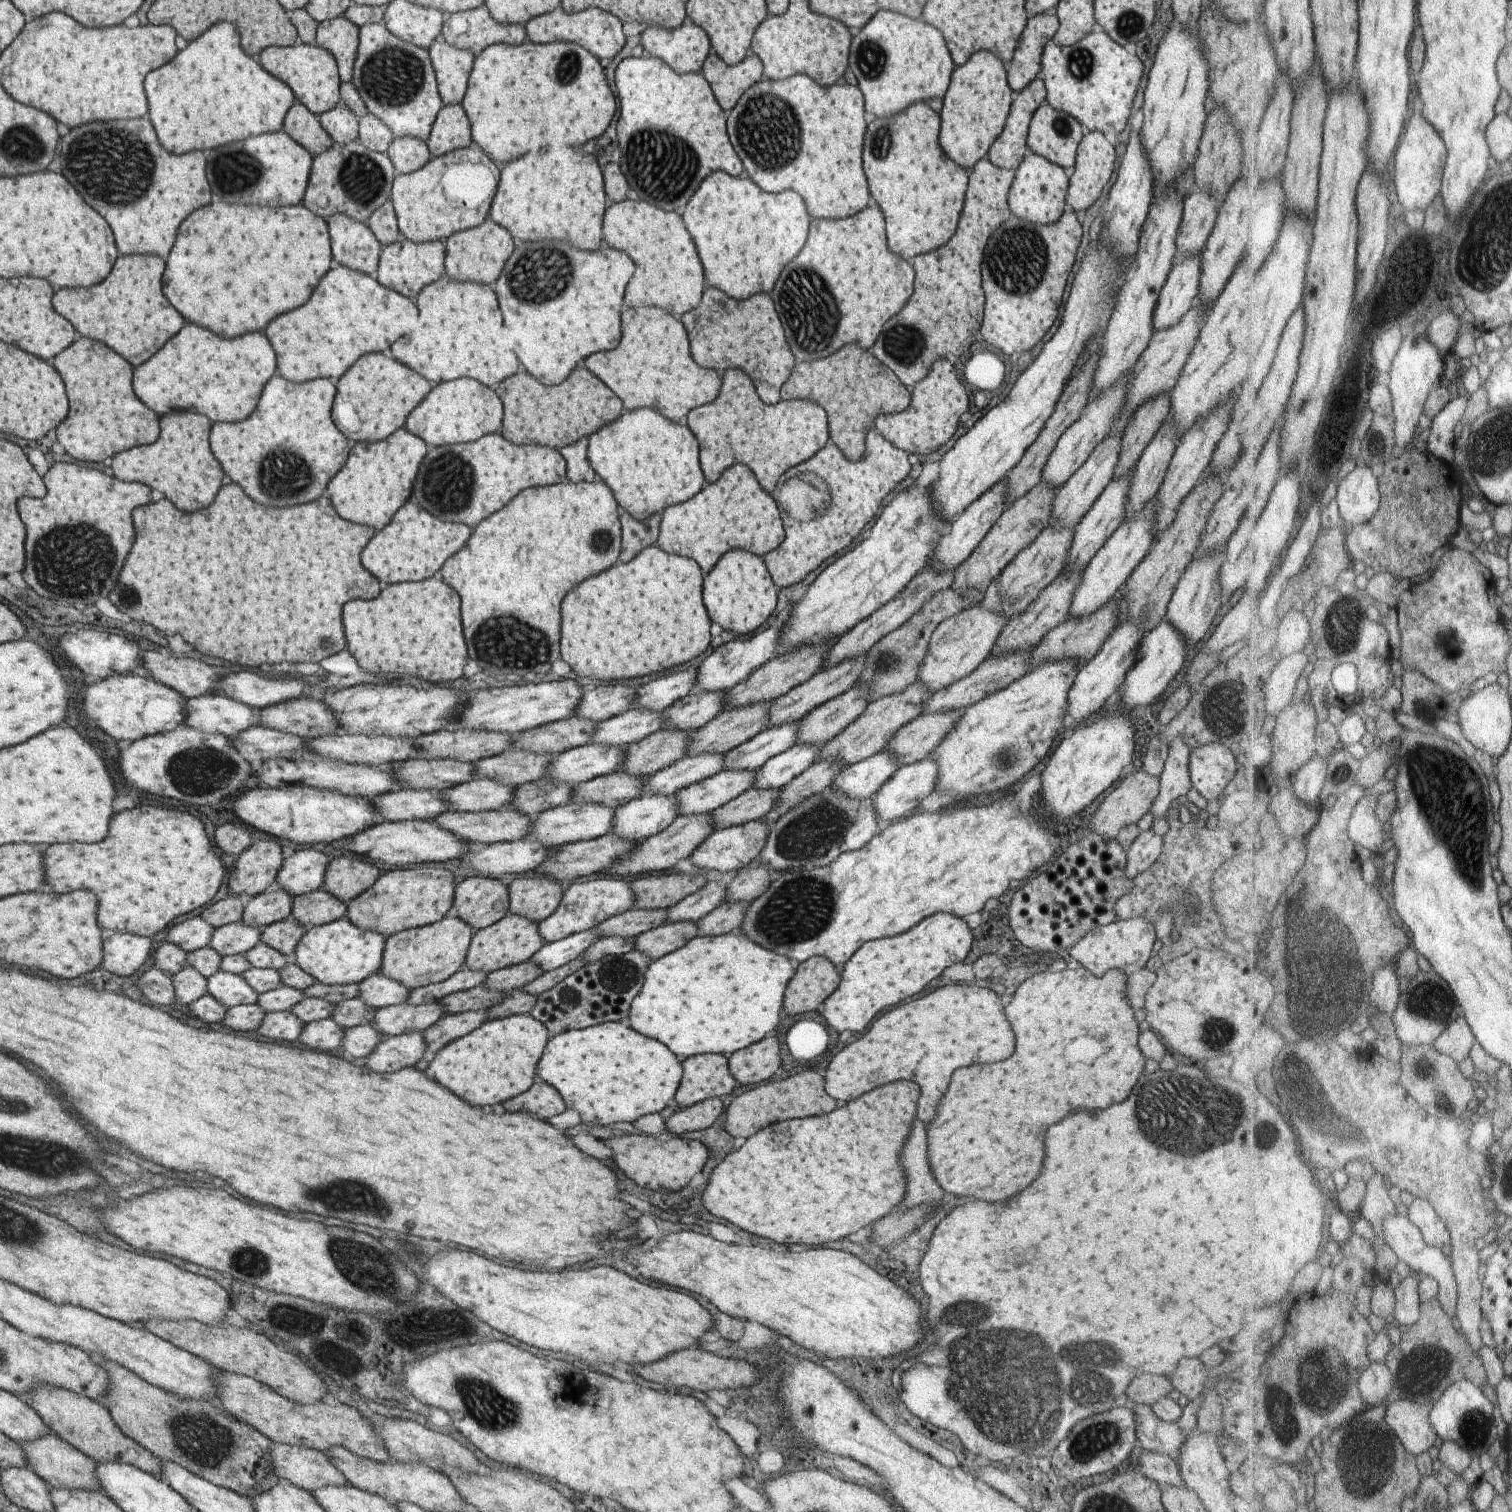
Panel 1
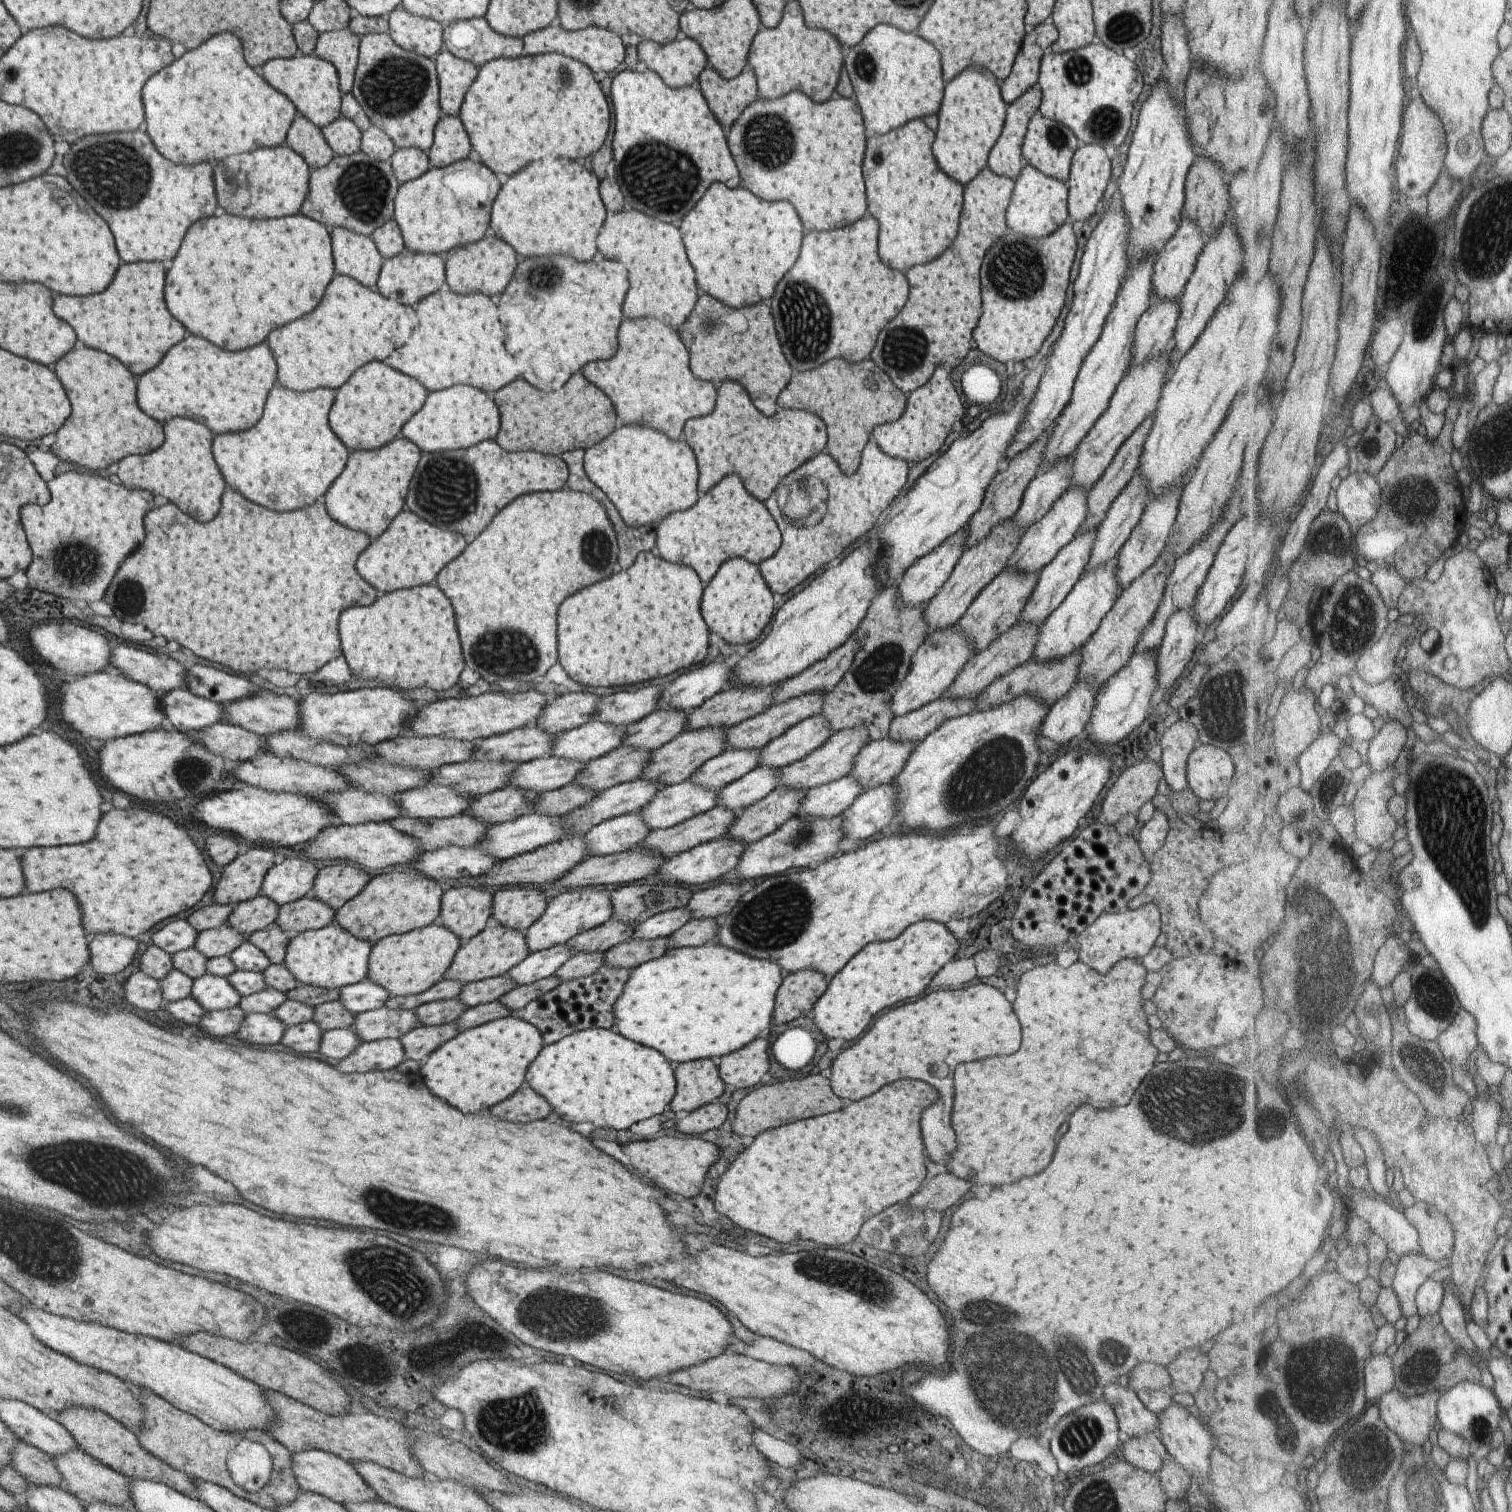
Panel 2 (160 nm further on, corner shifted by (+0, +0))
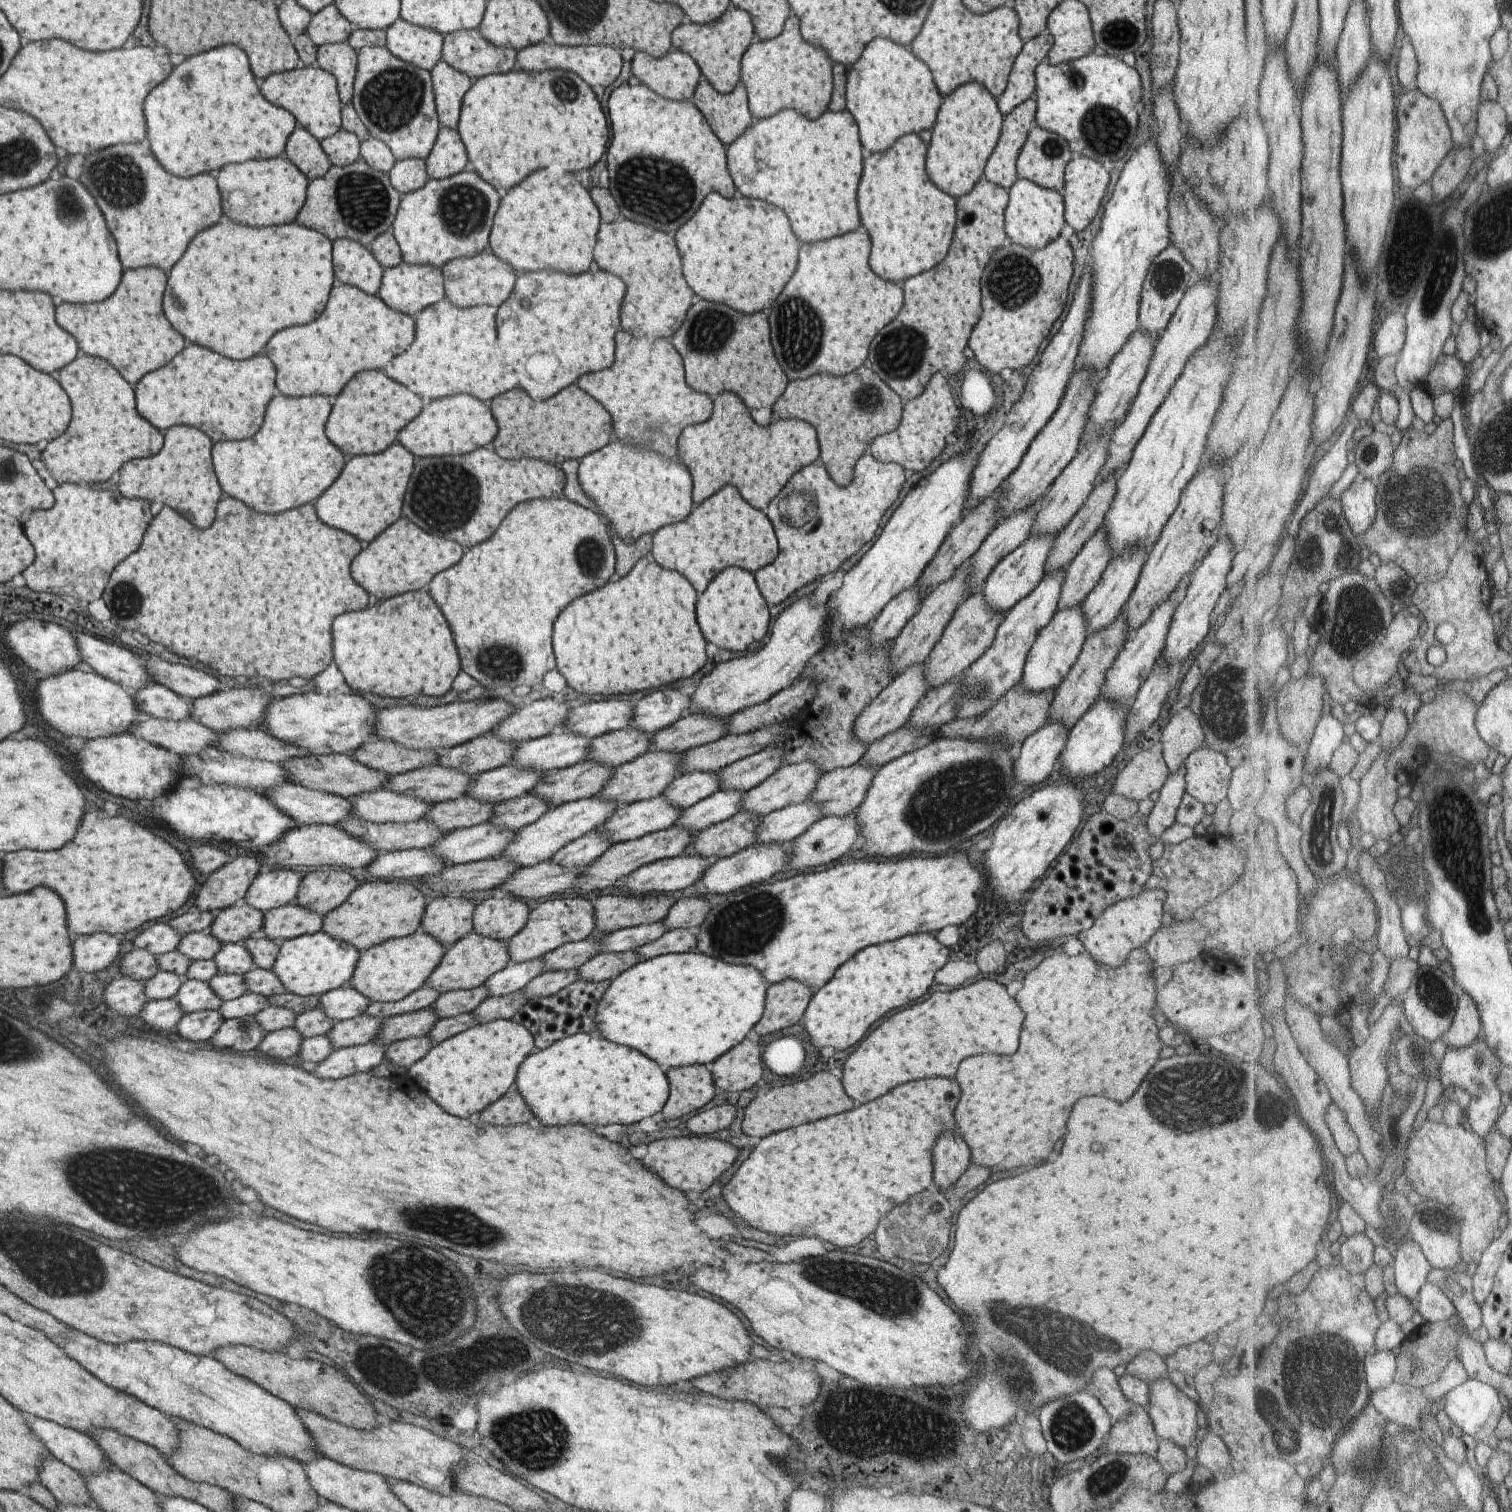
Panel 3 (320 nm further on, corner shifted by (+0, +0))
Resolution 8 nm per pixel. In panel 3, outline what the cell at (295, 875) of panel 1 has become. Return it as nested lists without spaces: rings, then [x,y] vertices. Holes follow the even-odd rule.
[[[277,869],[259,874],[246,890],[242,902],[251,908],[265,911],[293,902],[298,892],[301,878],[297,872],[288,869]]]

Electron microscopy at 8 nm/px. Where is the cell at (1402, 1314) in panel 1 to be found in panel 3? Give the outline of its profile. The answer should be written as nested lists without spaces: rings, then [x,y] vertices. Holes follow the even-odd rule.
[[[1409,1238],[1399,1245],[1393,1267],[1398,1292],[1419,1301],[1420,1292],[1428,1282],[1429,1273],[1434,1269],[1419,1242]]]

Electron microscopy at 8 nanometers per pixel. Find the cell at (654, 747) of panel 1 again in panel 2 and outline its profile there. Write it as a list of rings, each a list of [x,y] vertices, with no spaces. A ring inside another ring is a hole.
[[[619,746],[584,763],[571,784],[594,793],[639,778],[640,770],[648,759],[649,751]]]

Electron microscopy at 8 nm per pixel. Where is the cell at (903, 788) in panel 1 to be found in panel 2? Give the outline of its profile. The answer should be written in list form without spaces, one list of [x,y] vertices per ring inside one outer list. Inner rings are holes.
[[[889,783],[863,790],[842,813],[839,830],[847,840],[867,840],[896,814],[896,793]]]

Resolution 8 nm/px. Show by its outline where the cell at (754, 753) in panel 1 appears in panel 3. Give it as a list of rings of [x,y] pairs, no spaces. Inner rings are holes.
[[[692,772],[675,776],[660,792],[670,807],[682,811],[718,788],[717,773]]]

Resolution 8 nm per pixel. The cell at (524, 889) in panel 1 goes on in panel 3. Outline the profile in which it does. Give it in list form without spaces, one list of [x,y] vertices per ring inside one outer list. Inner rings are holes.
[[[511,895],[490,897],[473,907],[472,932],[482,937],[507,942],[523,928],[527,917],[527,907],[523,900]]]

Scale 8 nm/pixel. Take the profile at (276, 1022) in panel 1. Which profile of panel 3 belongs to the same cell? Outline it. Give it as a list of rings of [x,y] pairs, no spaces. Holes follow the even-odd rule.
[[[252,1016],[223,1020],[208,1042],[213,1049],[227,1049],[235,1052],[253,1050],[265,1033]]]

